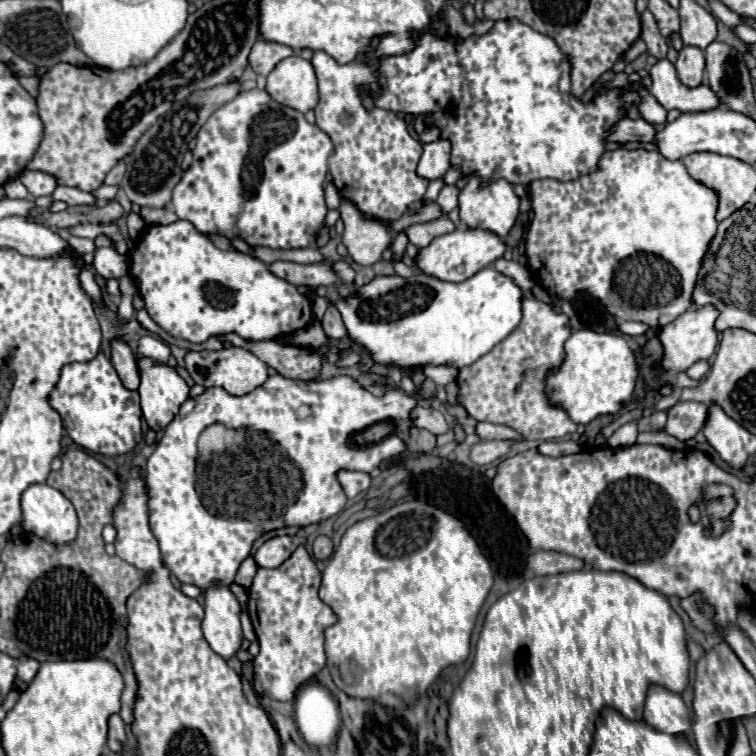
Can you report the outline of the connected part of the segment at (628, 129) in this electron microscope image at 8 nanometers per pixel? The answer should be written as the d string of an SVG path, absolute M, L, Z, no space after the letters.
M624 117L620 119L608 141L618 141L618 143L628 143L628 141L638 141L638 143L650 143L654 141L656 137L656 127L652 127L650 123L646 123L644 119L630 119L630 117Z

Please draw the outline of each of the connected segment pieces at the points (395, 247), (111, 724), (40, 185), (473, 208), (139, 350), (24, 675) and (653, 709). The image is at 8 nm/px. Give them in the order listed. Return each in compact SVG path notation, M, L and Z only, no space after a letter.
M400 231L396 237L394 237L394 243L392 243L392 251L394 251L394 257L402 257L402 253L406 251L406 245L408 245L408 237L404 231Z
M112 715L112 717L108 719L108 741L106 741L106 745L108 745L110 751L120 753L124 741L126 741L124 721L120 719L120 715Z
M24 171L20 175L20 181L28 189L32 197L40 195L52 195L52 189L56 189L56 179L48 177L48 173L36 173L36 171Z
M468 179L466 187L458 195L460 221L464 221L470 229L484 229L504 239L518 217L518 203L520 201L514 187L504 179L492 181L488 187L480 187L480 179Z
M146 335L138 341L138 347L136 347L136 359L142 359L142 357L148 357L154 363L164 365L170 357L170 347L164 341L160 341L158 337Z
M20 657L18 659L18 677L26 683L30 683L34 679L34 675L38 673L38 667L40 663L36 659L30 659L30 657Z
M652 685L646 697L644 721L660 733L680 735L690 731L690 713L678 693Z

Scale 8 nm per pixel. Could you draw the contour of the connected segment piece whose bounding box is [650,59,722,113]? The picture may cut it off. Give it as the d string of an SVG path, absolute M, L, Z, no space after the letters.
M660 59L654 67L650 67L652 77L652 95L664 109L678 109L680 113L700 113L720 107L720 97L710 89L710 85L702 83L698 87L686 87L678 75L674 65L668 59Z

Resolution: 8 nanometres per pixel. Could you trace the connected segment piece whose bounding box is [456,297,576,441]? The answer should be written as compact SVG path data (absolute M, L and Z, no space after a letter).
M522 299L522 321L518 327L490 353L476 363L460 369L458 405L462 405L476 421L508 425L526 439L560 439L576 431L576 423L568 413L552 405L544 393L546 375L558 369L564 361L564 341L570 337L568 317L556 313L554 307L538 299Z

